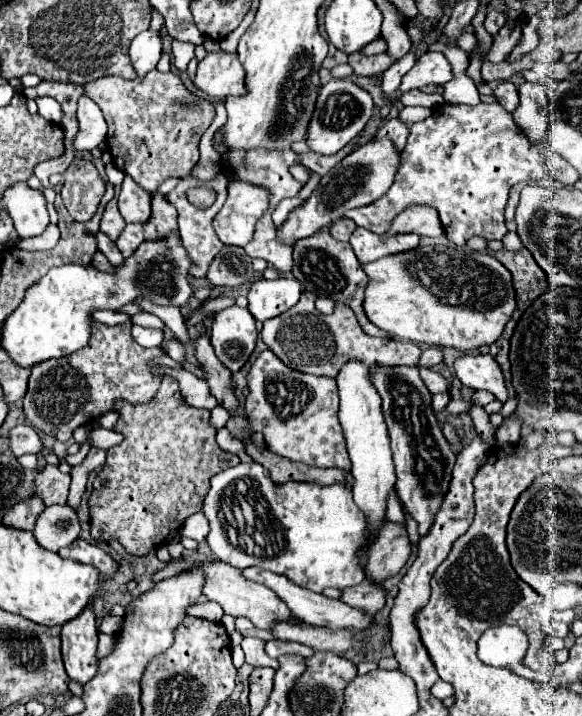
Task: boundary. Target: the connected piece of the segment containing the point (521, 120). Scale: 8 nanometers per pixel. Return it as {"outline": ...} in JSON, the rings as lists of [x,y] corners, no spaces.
{"outline":[[[522,83],[520,91],[520,107],[512,113],[514,123],[522,131],[524,137],[534,141],[544,141],[548,129],[548,85],[540,83]]]}

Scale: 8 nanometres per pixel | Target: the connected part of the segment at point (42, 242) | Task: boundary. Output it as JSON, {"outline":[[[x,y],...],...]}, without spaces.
{"outline":[[[48,225],[48,229],[32,239],[18,239],[14,247],[18,249],[26,249],[26,251],[48,251],[52,249],[60,239],[60,229],[58,225]]]}

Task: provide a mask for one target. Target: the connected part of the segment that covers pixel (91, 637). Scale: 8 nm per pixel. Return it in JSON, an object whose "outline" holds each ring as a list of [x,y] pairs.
{"outline":[[[92,607],[76,617],[74,621],[62,627],[62,657],[66,665],[66,673],[72,681],[80,685],[88,683],[98,671],[96,645],[98,645],[98,629],[94,623]]]}

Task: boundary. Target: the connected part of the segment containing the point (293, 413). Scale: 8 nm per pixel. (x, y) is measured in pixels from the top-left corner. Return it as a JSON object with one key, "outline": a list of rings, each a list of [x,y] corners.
{"outline":[[[268,349],[260,353],[260,357],[254,361],[250,373],[248,373],[248,387],[250,395],[246,397],[246,415],[250,423],[250,431],[262,431],[266,447],[290,461],[300,461],[314,467],[338,467],[344,471],[350,471],[350,459],[346,453],[346,439],[338,421],[338,385],[330,377],[316,377],[298,373],[290,367],[286,367],[274,353]]]}

